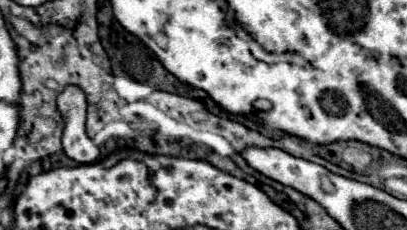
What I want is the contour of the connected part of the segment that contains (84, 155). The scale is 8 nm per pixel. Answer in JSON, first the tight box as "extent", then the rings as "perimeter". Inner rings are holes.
{"extent":[57,86,99,164],"perimeter":[[[67,86],[57,96],[57,110],[63,116],[63,150],[69,158],[81,164],[91,164],[99,158],[99,148],[85,134],[87,100],[79,86]]]}

